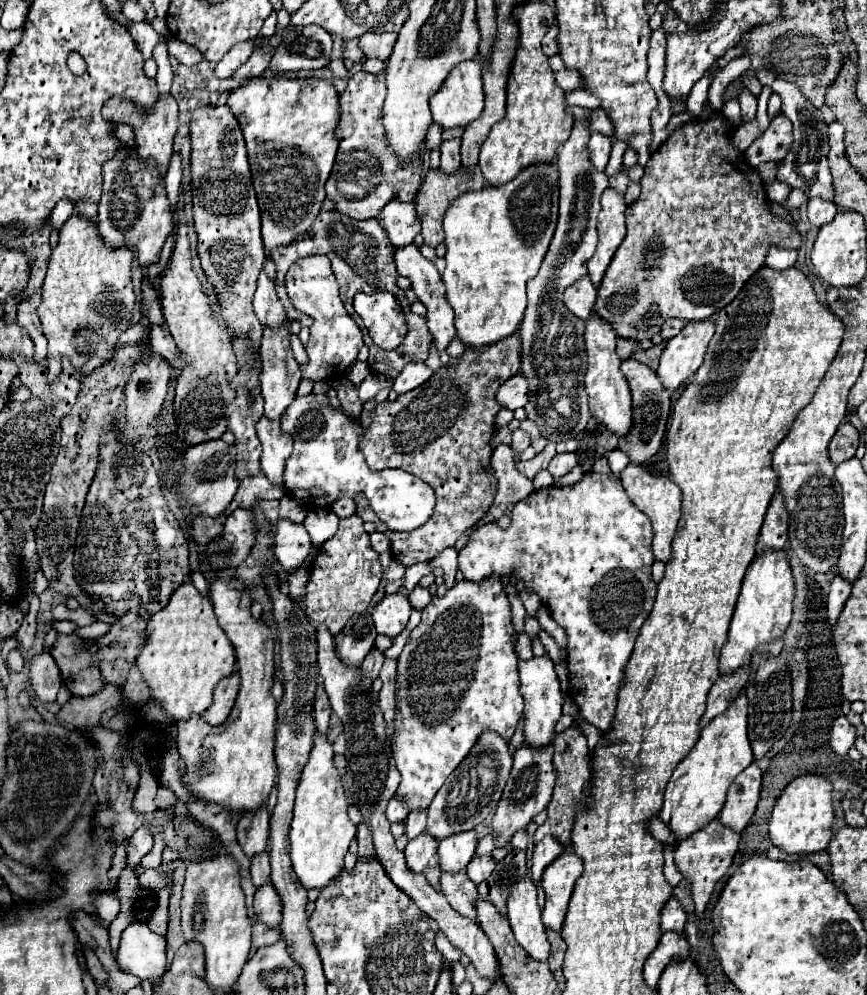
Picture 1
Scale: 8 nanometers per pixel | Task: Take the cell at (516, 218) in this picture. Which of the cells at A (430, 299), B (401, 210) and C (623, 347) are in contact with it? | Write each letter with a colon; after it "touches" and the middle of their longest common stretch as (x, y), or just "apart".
A: touches (449, 303)
B: apart
C: apart

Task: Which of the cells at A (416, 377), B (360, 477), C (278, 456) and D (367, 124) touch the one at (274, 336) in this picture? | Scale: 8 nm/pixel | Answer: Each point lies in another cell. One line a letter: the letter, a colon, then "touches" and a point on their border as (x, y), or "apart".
A: apart
B: touches (287, 407)
C: touches (270, 418)
D: apart

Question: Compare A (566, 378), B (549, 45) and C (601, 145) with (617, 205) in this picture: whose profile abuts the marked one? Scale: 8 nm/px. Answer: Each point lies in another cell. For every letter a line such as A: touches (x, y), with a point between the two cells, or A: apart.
A: touches (596, 230)
B: apart
C: apart

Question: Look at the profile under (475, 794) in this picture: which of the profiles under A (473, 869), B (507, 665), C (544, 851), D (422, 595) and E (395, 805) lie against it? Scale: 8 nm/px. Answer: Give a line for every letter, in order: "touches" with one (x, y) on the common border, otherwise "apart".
A: apart
B: touches (465, 757)
C: apart
D: apart
E: apart

